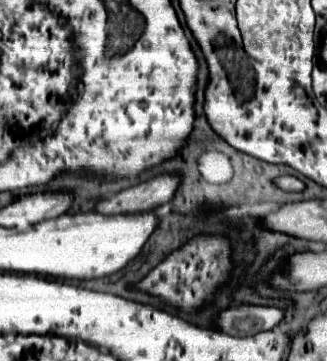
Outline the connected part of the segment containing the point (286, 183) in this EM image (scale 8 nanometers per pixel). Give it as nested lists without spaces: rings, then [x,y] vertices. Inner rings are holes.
[[[296,176],[274,178],[274,186],[278,186],[280,190],[286,190],[286,192],[300,192],[300,190],[304,190],[304,184]]]

